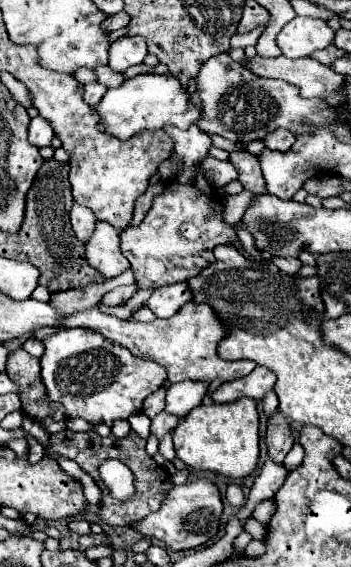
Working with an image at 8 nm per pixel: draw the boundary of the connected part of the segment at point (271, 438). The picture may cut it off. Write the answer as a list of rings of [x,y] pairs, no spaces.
[[[278,412],[268,420],[268,432],[266,432],[266,444],[268,444],[268,456],[276,462],[284,462],[286,454],[294,446],[294,438],[290,434],[290,426],[284,420],[284,416]]]

